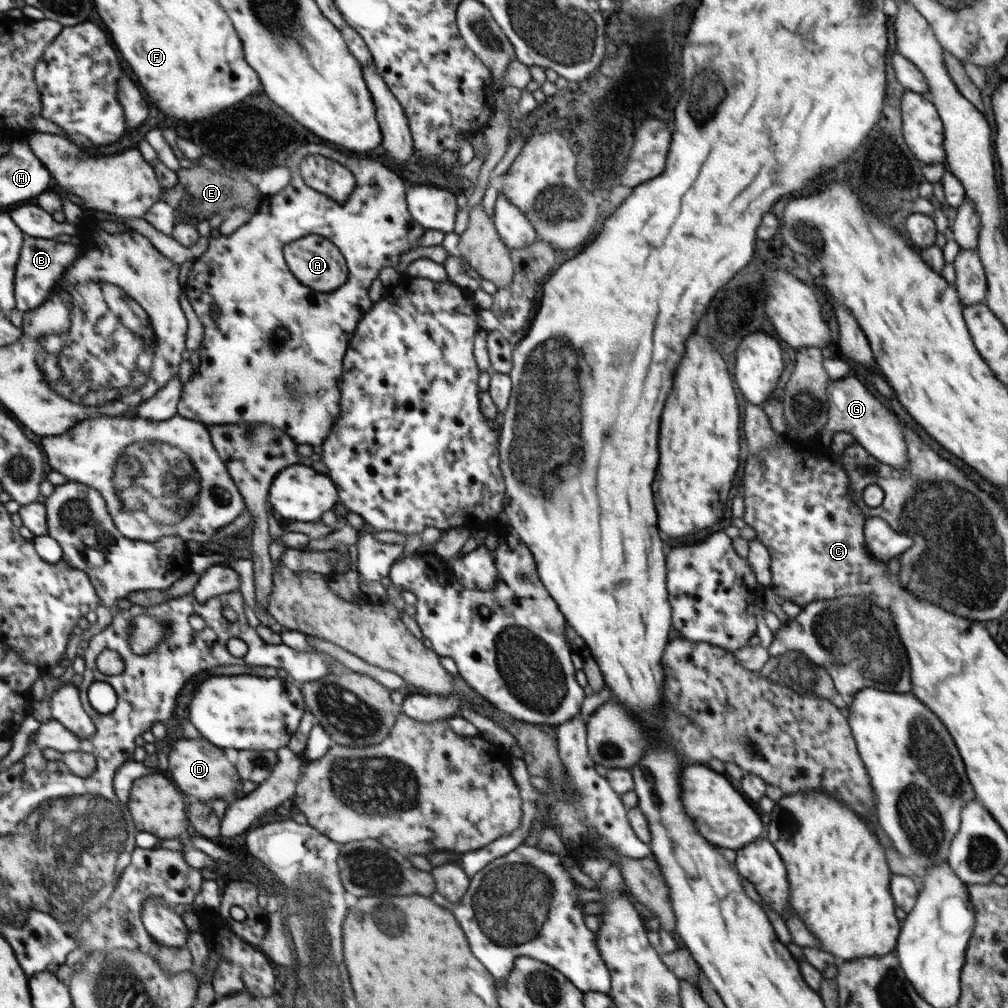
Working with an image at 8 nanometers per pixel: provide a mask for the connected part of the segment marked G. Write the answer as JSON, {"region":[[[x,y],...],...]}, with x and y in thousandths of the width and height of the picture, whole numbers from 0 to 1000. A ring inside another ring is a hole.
{"region":[[[836,375],[823,378],[819,384],[822,409],[820,420],[812,433],[813,442],[822,442],[829,429],[842,429],[849,438],[853,439],[868,455],[883,464],[893,464],[895,468],[901,464],[900,440],[895,419],[889,414],[881,400],[874,399],[863,390],[860,382],[853,380],[849,375]]]}

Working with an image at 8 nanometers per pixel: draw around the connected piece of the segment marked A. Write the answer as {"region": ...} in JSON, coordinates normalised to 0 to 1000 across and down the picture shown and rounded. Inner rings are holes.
{"region":[[[304,233],[291,238],[281,246],[281,253],[288,270],[302,283],[315,290],[329,290],[344,278],[346,268],[336,246],[319,233]]]}

